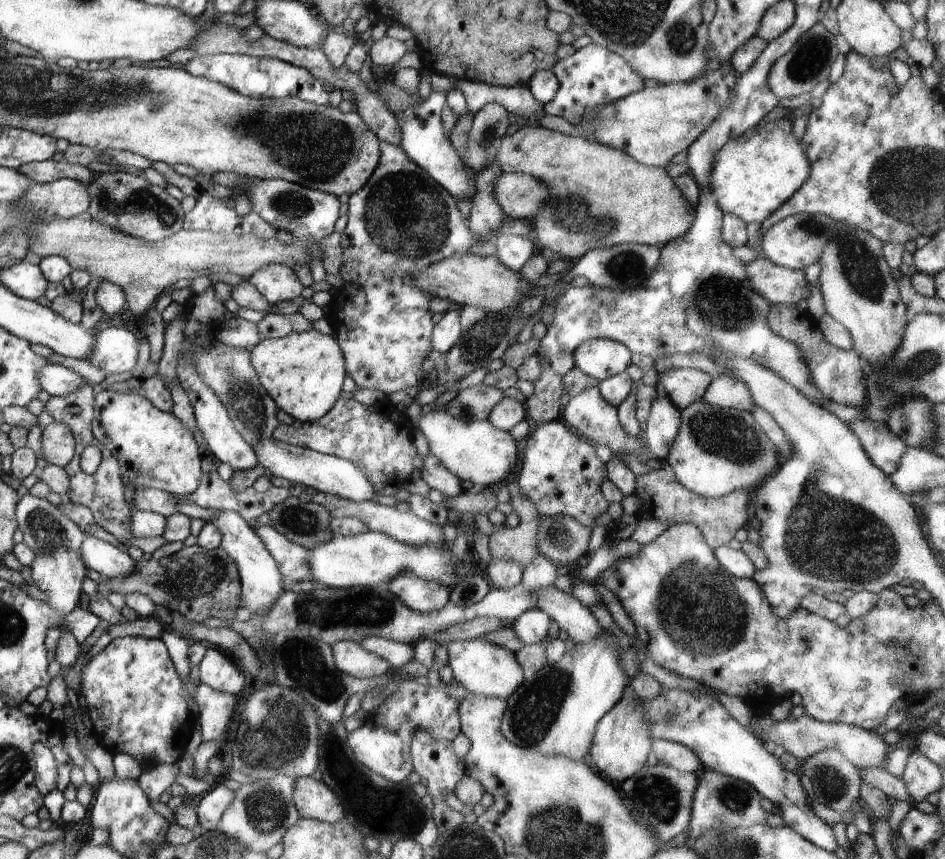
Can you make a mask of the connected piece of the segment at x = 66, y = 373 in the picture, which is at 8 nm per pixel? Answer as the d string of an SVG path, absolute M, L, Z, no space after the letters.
M46 364L40 368L40 384L51 397L76 392L84 380L82 375L66 366Z

